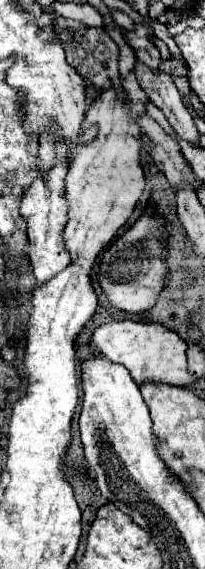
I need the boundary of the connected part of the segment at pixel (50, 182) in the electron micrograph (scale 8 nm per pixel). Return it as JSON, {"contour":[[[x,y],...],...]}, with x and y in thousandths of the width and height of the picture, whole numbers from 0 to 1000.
{"contour":[[[254,214],[234,221],[244,239],[263,239],[263,260],[273,260],[273,288],[244,292],[215,306],[185,306],[185,313],[137,327],[137,334],[107,344],[98,359],[98,380],[127,387],[137,401],[137,422],[146,422],[146,464],[166,471],[166,485],[185,496],[224,496],[263,482],[302,475],[302,467],[332,467],[332,446],[312,446],[312,432],[293,432],[293,404],[312,401],[312,309],[332,299],[332,250],[302,243],[293,221]]]}

